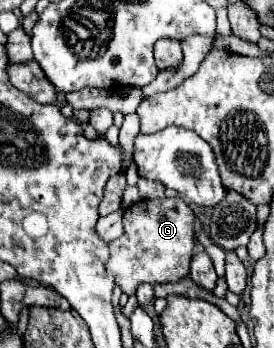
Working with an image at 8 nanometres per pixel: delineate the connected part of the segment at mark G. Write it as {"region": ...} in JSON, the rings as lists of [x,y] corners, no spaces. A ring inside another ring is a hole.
{"region":[[[178,196],[148,200],[142,218],[130,218],[130,212],[124,212],[124,234],[110,242],[108,260],[108,270],[116,276],[116,284],[124,294],[136,294],[136,288],[142,282],[152,286],[170,284],[190,274],[188,268],[194,252],[194,220],[196,216],[192,208]]]}

